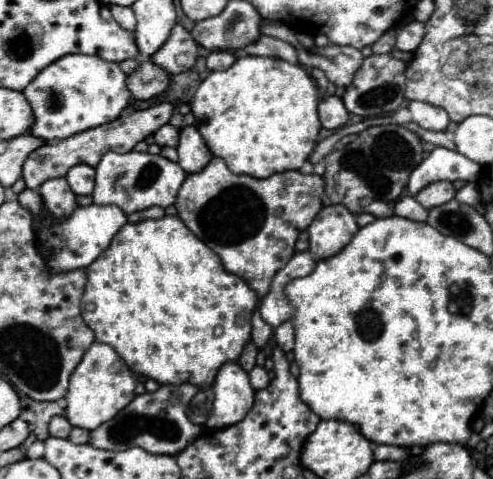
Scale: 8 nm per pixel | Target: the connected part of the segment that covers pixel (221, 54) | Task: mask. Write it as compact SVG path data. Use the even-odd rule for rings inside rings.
M214 50L206 58L206 66L208 66L208 70L226 70L226 68L230 68L234 64L234 60L236 58L230 52L226 52L226 50Z

